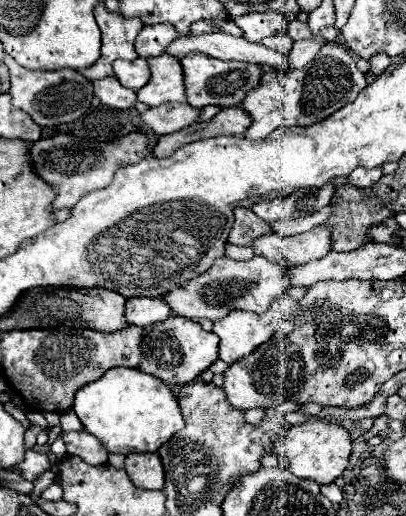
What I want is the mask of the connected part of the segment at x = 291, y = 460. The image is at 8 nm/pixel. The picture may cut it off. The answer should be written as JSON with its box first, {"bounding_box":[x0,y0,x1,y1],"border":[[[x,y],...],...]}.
{"bounding_box":[274,421,352,485],"border":[[[306,421],[302,425],[294,425],[286,431],[286,437],[282,437],[278,441],[278,447],[274,449],[278,451],[278,459],[280,459],[280,467],[286,467],[288,471],[292,471],[296,477],[304,477],[304,479],[312,479],[320,485],[332,483],[336,477],[342,475],[342,471],[348,465],[348,457],[352,451],[352,441],[350,441],[350,433],[340,425],[340,423],[328,423],[328,421]]]}

